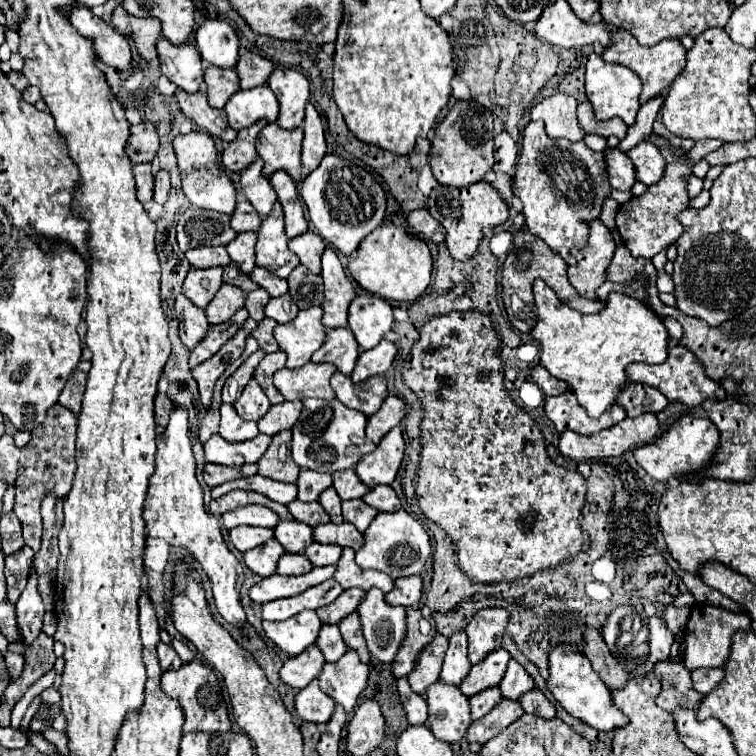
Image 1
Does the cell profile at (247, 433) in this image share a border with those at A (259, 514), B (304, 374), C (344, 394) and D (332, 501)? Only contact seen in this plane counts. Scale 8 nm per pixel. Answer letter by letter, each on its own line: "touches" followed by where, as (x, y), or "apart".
A: apart
B: apart
C: apart
D: apart

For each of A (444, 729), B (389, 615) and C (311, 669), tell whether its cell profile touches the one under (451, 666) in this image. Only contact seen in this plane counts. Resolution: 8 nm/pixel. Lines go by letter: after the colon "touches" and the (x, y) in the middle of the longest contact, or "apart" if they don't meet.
A: touches (448, 683)
B: apart
C: apart

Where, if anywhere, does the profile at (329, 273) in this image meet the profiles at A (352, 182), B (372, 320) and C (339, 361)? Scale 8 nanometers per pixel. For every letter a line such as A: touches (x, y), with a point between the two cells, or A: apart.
A: touches (333, 248)
B: touches (348, 309)
C: touches (336, 327)

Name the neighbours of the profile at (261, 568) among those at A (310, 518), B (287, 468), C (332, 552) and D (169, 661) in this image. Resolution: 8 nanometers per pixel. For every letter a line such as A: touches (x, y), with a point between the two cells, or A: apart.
A: apart
B: apart
C: apart
D: apart

